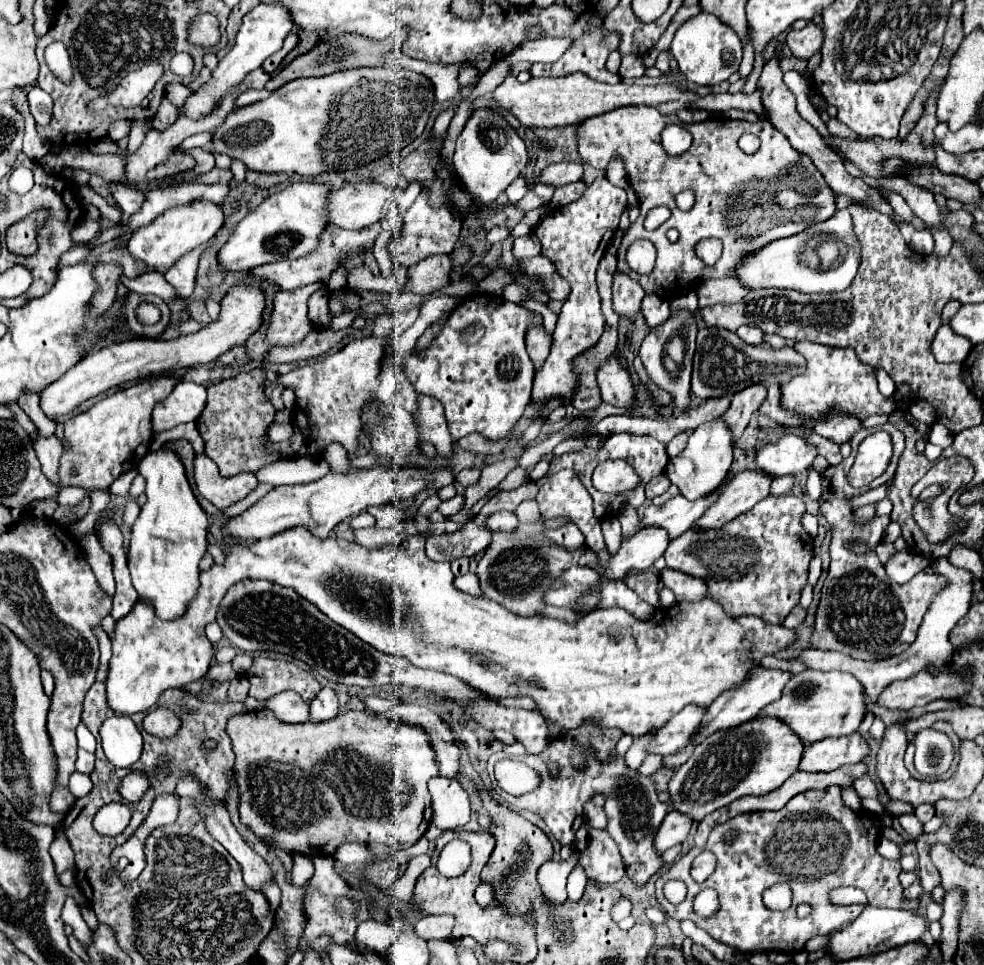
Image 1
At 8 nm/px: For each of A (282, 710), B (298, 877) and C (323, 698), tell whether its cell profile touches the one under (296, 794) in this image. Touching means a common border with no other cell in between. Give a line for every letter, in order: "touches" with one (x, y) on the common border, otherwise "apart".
A: touches (277, 717)
B: touches (303, 853)
C: touches (324, 720)

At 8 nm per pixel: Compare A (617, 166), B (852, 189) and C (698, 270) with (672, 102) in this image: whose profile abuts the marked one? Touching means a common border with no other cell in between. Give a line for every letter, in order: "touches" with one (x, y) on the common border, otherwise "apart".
A: apart
B: touches (761, 102)
C: touches (626, 106)

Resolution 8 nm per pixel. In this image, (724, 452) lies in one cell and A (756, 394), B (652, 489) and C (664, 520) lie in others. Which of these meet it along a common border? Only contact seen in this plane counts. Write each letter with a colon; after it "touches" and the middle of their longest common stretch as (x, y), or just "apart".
A: touches (728, 429)
B: touches (668, 478)
C: touches (700, 498)

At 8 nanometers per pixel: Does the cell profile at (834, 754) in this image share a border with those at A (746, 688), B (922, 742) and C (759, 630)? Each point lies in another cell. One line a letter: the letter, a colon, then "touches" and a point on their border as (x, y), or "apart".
A: apart
B: apart
C: apart

